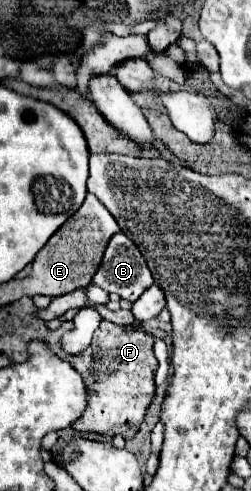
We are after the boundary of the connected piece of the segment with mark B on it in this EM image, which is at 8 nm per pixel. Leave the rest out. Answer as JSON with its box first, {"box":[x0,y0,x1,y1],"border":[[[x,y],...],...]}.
{"box":[93,233,153,303],"border":[[[117,233],[107,245],[93,283],[107,293],[117,293],[121,299],[135,303],[137,297],[153,285],[153,275],[133,241]]]}

